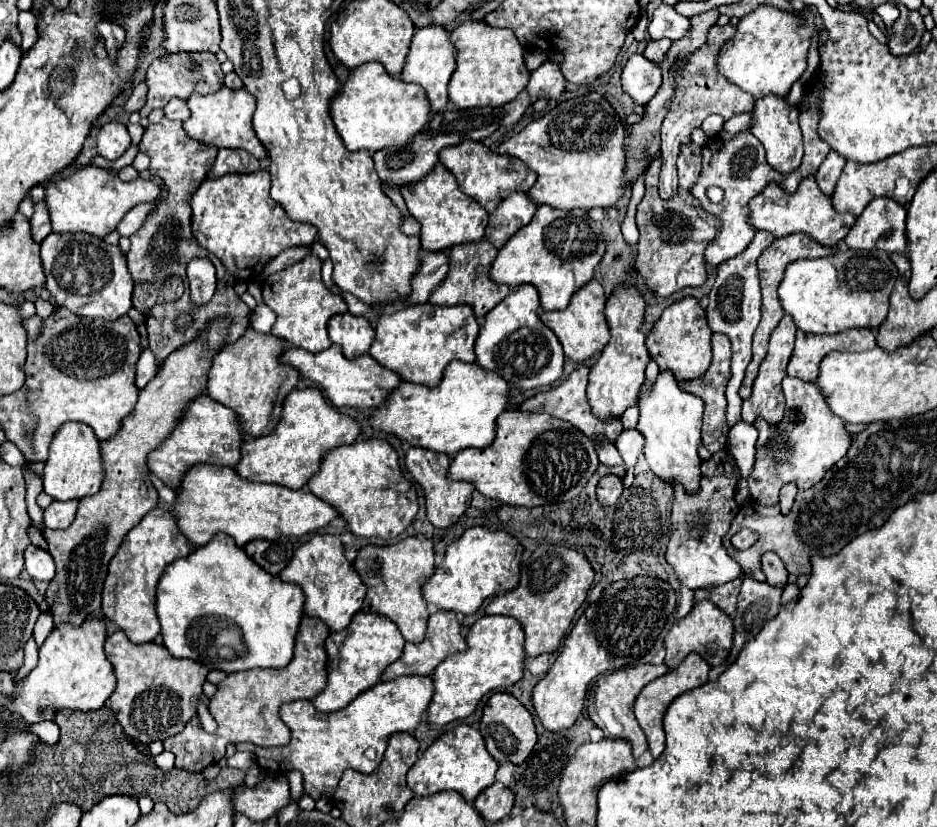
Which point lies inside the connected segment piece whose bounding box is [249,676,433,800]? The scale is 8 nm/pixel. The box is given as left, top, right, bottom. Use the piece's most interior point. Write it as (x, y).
(322, 745)

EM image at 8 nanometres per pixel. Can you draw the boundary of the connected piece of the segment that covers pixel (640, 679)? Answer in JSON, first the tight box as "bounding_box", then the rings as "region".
{"bounding_box":[587,664,669,760],"region":[[[641,664],[641,666],[629,668],[629,670],[623,668],[623,670],[615,670],[615,672],[605,672],[605,674],[597,676],[595,690],[593,690],[595,694],[593,694],[593,698],[587,700],[587,714],[589,714],[591,722],[597,728],[601,728],[607,738],[623,738],[623,740],[631,742],[635,760],[639,760],[639,756],[647,750],[647,738],[635,720],[633,702],[635,702],[635,698],[643,686],[647,686],[651,680],[663,676],[665,672],[669,672],[669,668],[665,664],[659,664],[659,666]]]}

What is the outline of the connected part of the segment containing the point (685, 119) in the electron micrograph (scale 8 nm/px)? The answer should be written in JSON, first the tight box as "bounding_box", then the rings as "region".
{"bounding_box":[659,26,753,200],"region":[[[713,26],[709,30],[707,42],[701,46],[701,50],[693,52],[693,56],[689,56],[689,60],[685,60],[685,64],[679,64],[679,68],[675,70],[675,94],[673,100],[669,104],[669,112],[663,120],[661,126],[661,174],[659,174],[659,196],[661,200],[669,200],[675,192],[677,192],[677,170],[675,170],[675,160],[679,156],[681,146],[691,144],[691,132],[695,128],[701,128],[701,122],[711,116],[711,114],[719,114],[725,116],[725,120],[743,114],[743,112],[751,112],[753,110],[753,96],[749,96],[747,92],[739,90],[737,86],[729,84],[715,66],[717,60],[717,52],[721,48],[721,44],[729,38],[735,36],[735,28],[733,26]]]}

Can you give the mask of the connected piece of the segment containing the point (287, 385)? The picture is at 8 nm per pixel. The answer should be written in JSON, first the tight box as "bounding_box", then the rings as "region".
{"bounding_box":[207,328,299,438],"region":[[[247,328],[237,342],[227,344],[213,356],[213,364],[207,374],[207,394],[215,402],[235,410],[243,432],[253,438],[269,434],[277,426],[283,410],[283,398],[295,390],[299,380],[297,370],[279,362],[285,346],[287,342],[273,334],[259,334],[253,328]]]}

